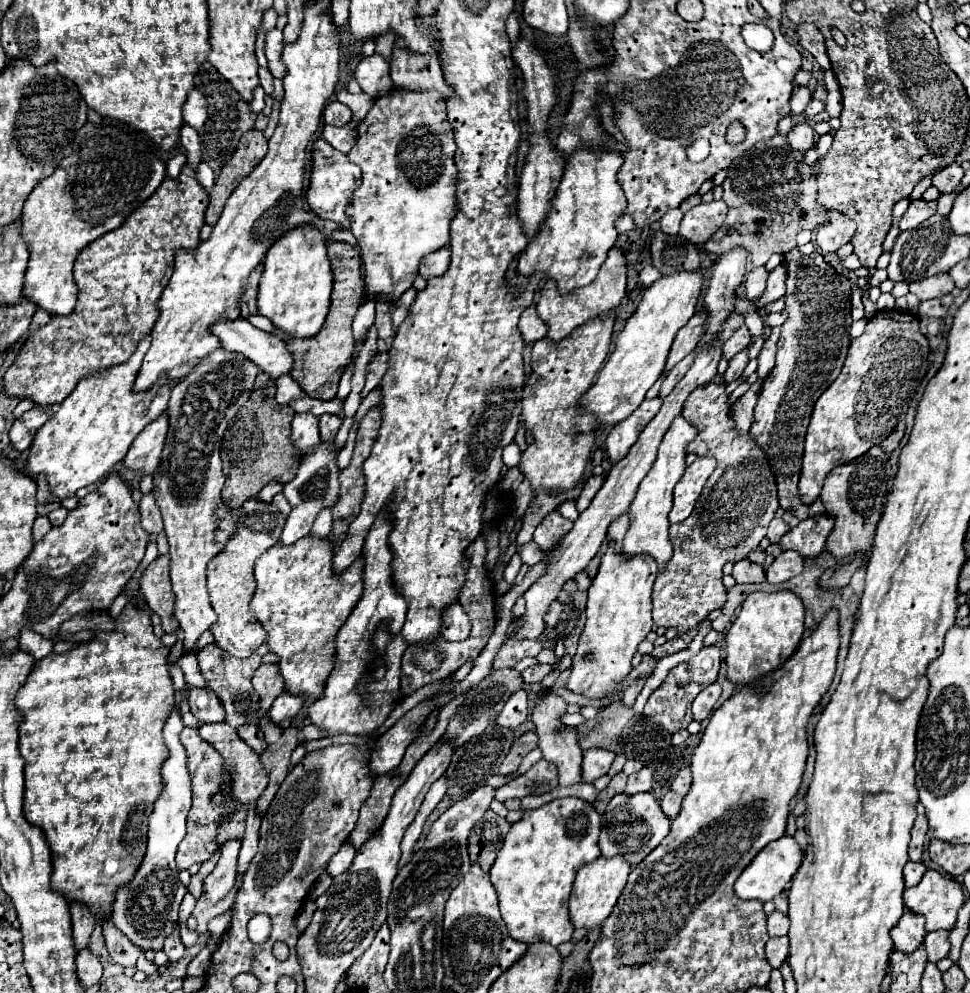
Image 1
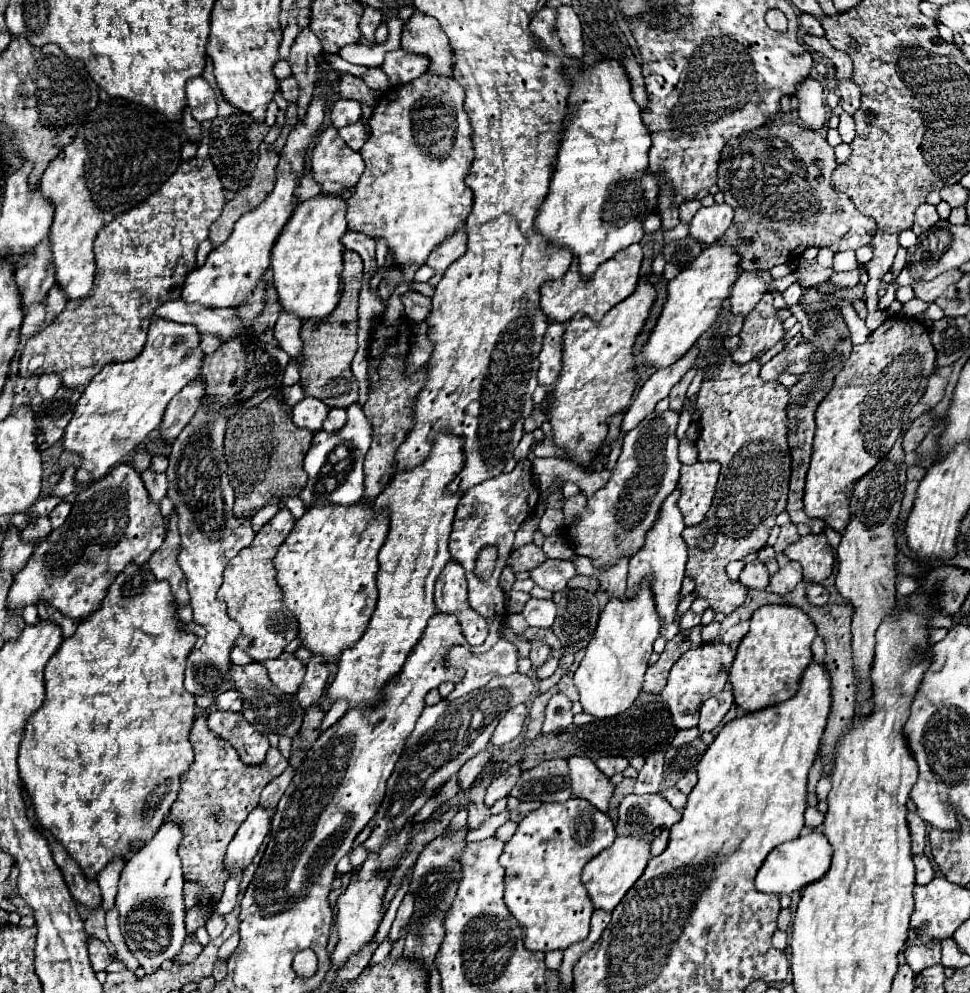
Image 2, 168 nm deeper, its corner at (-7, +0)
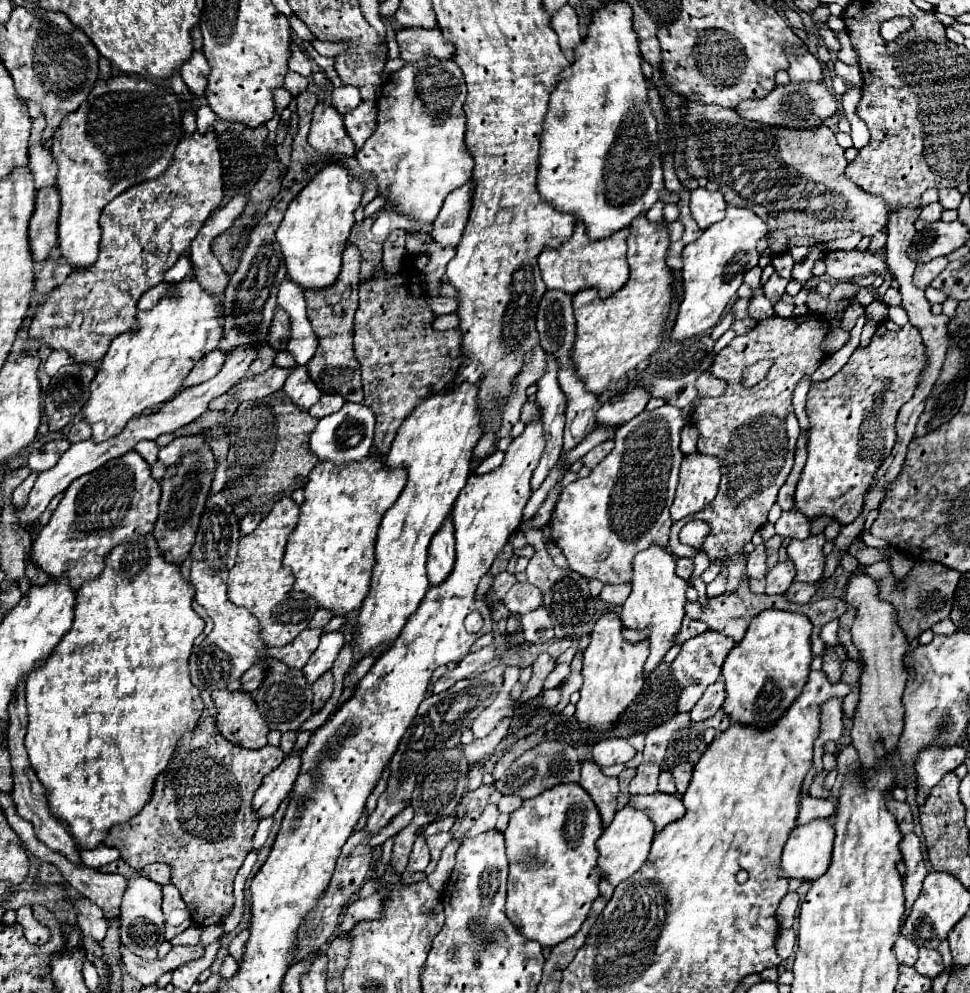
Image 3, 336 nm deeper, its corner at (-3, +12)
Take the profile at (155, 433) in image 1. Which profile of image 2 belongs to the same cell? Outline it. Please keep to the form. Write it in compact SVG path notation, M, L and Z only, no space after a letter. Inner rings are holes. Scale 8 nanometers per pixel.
M197 379L195 383L191 381L187 387L181 389L179 395L175 395L169 401L163 421L159 425L159 437L165 443L173 441L181 433L181 429L187 425L187 421L193 417L193 413L199 407L199 399L203 397L203 391L205 391L203 387L205 387L203 379Z

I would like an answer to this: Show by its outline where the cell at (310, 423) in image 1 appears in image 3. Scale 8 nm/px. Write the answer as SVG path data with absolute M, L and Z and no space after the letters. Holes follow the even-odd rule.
M295 367L293 373L287 377L283 391L299 405L301 409L309 409L315 401L319 401L321 391L315 387L315 383L307 377L305 367Z

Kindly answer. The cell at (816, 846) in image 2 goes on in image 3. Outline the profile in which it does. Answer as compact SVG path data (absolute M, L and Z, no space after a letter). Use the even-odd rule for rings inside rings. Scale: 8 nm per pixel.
M815 819L807 825L795 827L783 847L781 869L785 877L801 881L819 879L831 863L835 829L827 819Z

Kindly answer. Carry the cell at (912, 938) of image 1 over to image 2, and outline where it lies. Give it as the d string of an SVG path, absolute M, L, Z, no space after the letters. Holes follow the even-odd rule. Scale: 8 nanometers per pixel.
M927 941L925 945L911 945L907 943L905 949L905 959L909 963L909 967L919 975L923 969L939 963L941 959L941 947L931 947L937 945L939 941Z

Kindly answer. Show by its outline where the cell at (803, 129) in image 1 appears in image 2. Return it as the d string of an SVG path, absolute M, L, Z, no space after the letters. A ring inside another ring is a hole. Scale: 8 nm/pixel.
M807 77L795 95L799 97L801 125L819 131L827 121L827 109L825 109L825 97L821 85L815 79Z

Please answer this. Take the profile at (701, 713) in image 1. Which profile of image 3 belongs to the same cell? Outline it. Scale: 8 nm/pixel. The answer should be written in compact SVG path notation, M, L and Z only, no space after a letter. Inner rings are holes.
M717 681L713 685L707 687L707 691L703 693L703 697L697 701L697 705L691 709L691 721L705 721L709 717L713 717L721 705L725 701L725 683Z

